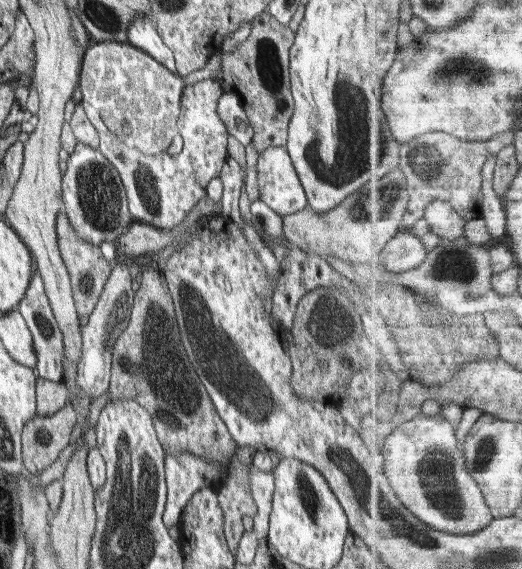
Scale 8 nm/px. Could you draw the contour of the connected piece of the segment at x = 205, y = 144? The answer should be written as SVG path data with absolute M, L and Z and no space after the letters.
M212 79L183 87L177 122L183 147L177 155L147 155L138 148L122 143L101 123L101 119L97 117L99 113L87 101L81 101L81 107L96 127L98 150L119 172L126 191L128 209L135 221L151 224L160 230L171 230L206 196L207 184L218 177L228 156L226 125L217 113L217 104L223 95L224 91L218 81Z

